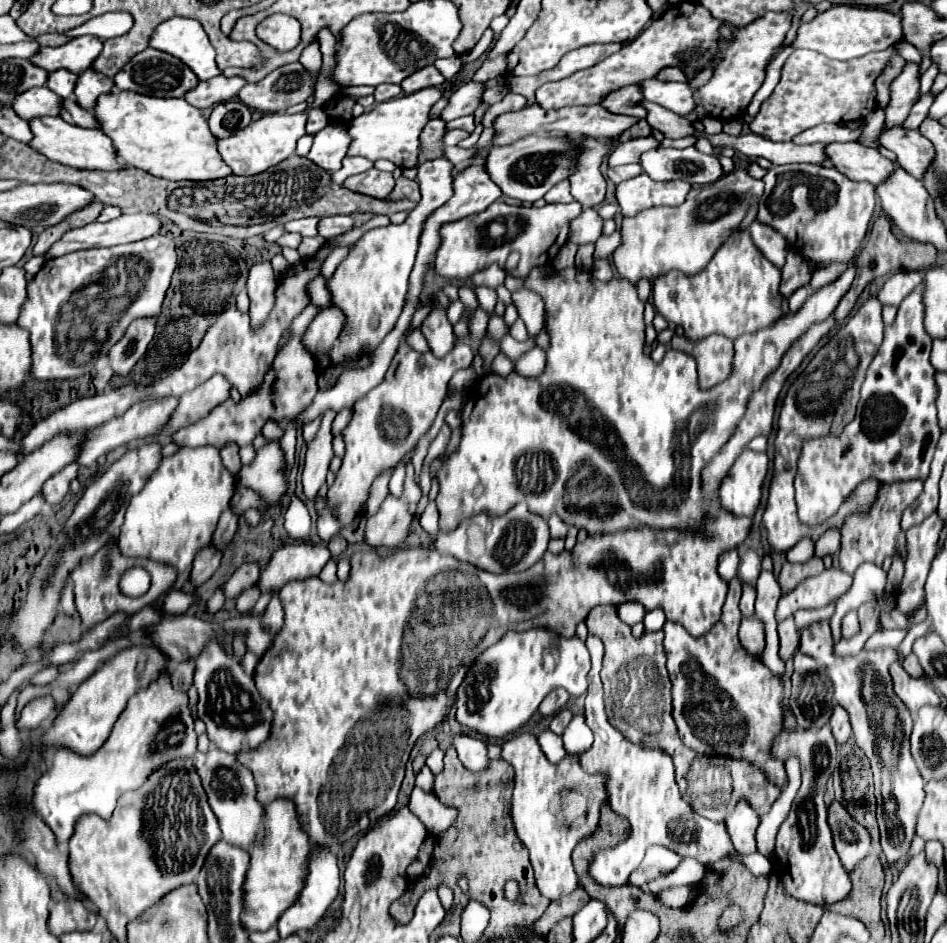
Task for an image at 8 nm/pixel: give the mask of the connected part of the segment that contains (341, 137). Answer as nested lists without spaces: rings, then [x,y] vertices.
[[[327,125],[315,135],[313,147],[309,151],[309,159],[315,165],[321,165],[321,169],[333,173],[341,169],[341,161],[349,149],[351,137],[347,135],[347,129],[343,125]]]

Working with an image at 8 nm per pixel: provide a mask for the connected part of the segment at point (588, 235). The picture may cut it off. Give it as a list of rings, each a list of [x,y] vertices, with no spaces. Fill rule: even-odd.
[[[585,209],[571,221],[569,239],[577,245],[581,245],[581,241],[597,241],[601,237],[601,227],[603,219],[599,217],[599,213],[595,209]]]

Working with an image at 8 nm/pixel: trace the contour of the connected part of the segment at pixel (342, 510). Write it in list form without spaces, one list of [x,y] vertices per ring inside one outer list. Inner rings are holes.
[[[401,343],[385,379],[353,405],[353,417],[343,429],[347,453],[335,475],[335,483],[327,493],[327,499],[339,507],[339,521],[343,525],[351,523],[363,511],[367,491],[375,477],[383,469],[395,467],[409,451],[413,451],[417,441],[433,425],[453,373],[469,367],[473,361],[473,357],[453,355],[455,353],[451,351],[447,357],[437,359],[433,353],[419,353],[411,345]]]

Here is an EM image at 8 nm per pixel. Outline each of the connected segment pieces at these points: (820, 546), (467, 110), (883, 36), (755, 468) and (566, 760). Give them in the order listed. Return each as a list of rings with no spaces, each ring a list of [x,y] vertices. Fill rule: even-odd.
[[[827,529],[815,543],[815,555],[823,557],[827,553],[835,553],[841,547],[841,531],[839,529]]]
[[[473,81],[465,83],[449,97],[449,103],[439,117],[443,117],[443,121],[447,123],[463,115],[473,115],[481,103],[481,93],[483,93],[483,83],[473,83]]]
[[[833,5],[831,9],[819,13],[813,21],[801,23],[797,31],[797,39],[791,45],[797,49],[819,51],[829,59],[849,61],[849,59],[863,57],[873,51],[883,51],[901,41],[903,41],[901,15],[889,13],[885,9],[873,9],[873,7]]]
[[[745,449],[719,485],[719,505],[737,517],[753,517],[767,475],[767,455]]]
[[[519,733],[513,735],[503,743],[501,757],[513,765],[515,769],[515,789],[513,789],[513,823],[517,829],[519,839],[525,843],[531,855],[531,863],[535,869],[535,879],[539,891],[549,899],[559,899],[569,893],[573,893],[579,887],[577,873],[573,867],[571,853],[577,843],[585,841],[597,831],[599,817],[601,817],[601,805],[607,801],[607,777],[601,773],[589,775],[579,764],[578,755],[567,754],[559,763],[553,764],[547,761],[547,757],[541,753],[537,737],[531,733]],[[587,787],[585,791],[591,795],[587,815],[579,819],[575,825],[567,827],[559,821],[559,793],[561,789],[579,789]]]

